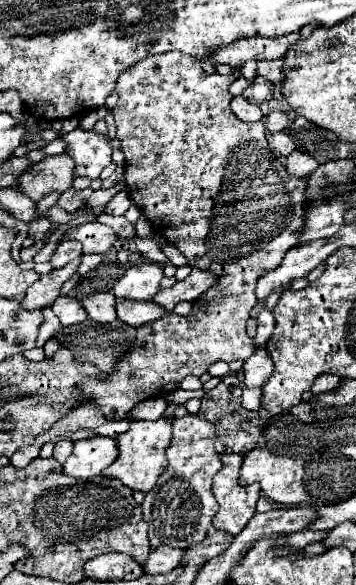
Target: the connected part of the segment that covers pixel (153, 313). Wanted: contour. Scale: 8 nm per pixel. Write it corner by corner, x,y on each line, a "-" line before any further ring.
116,301
116,311
118,311
118,319
132,327
152,323
162,315
166,315
166,311
152,301
148,305
144,305
144,301

